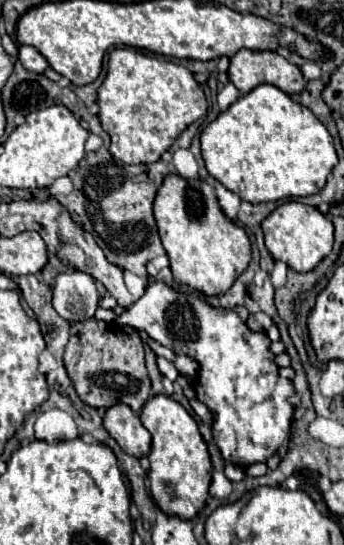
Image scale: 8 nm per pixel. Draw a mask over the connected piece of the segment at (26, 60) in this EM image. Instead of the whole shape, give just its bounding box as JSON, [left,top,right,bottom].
[19,45,47,73]

